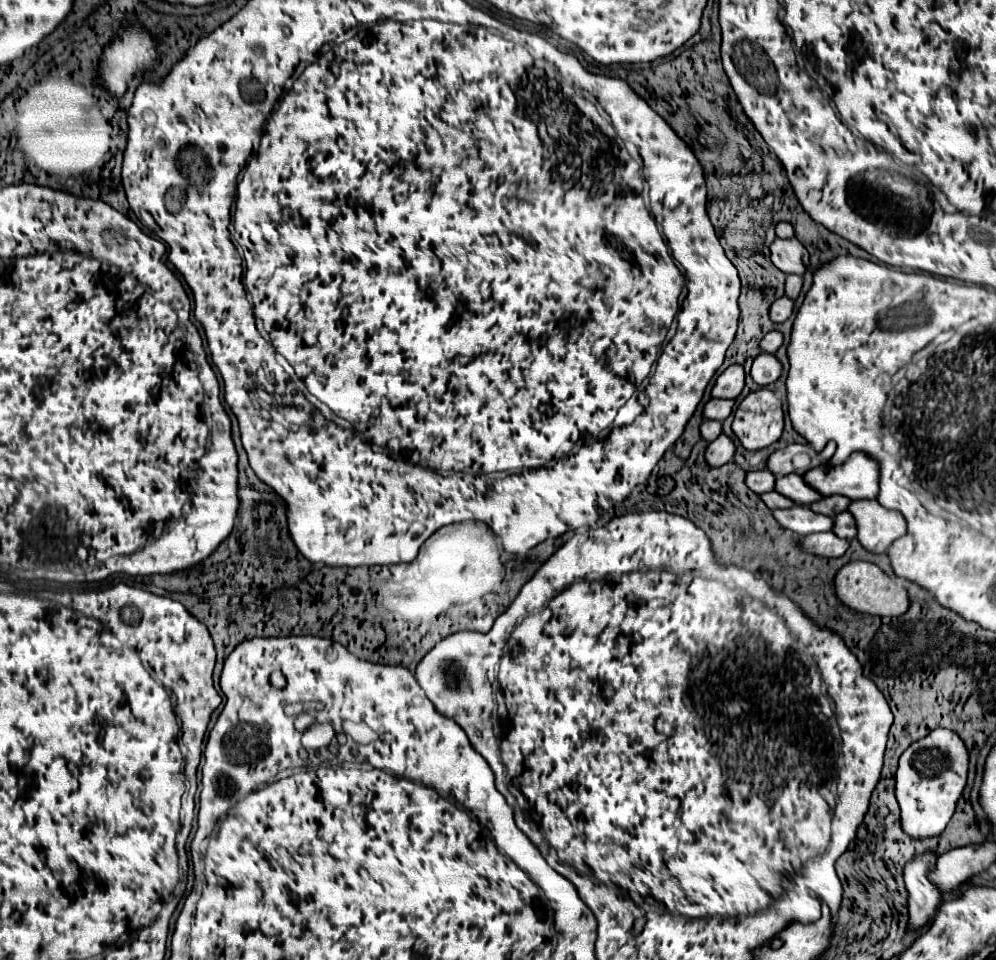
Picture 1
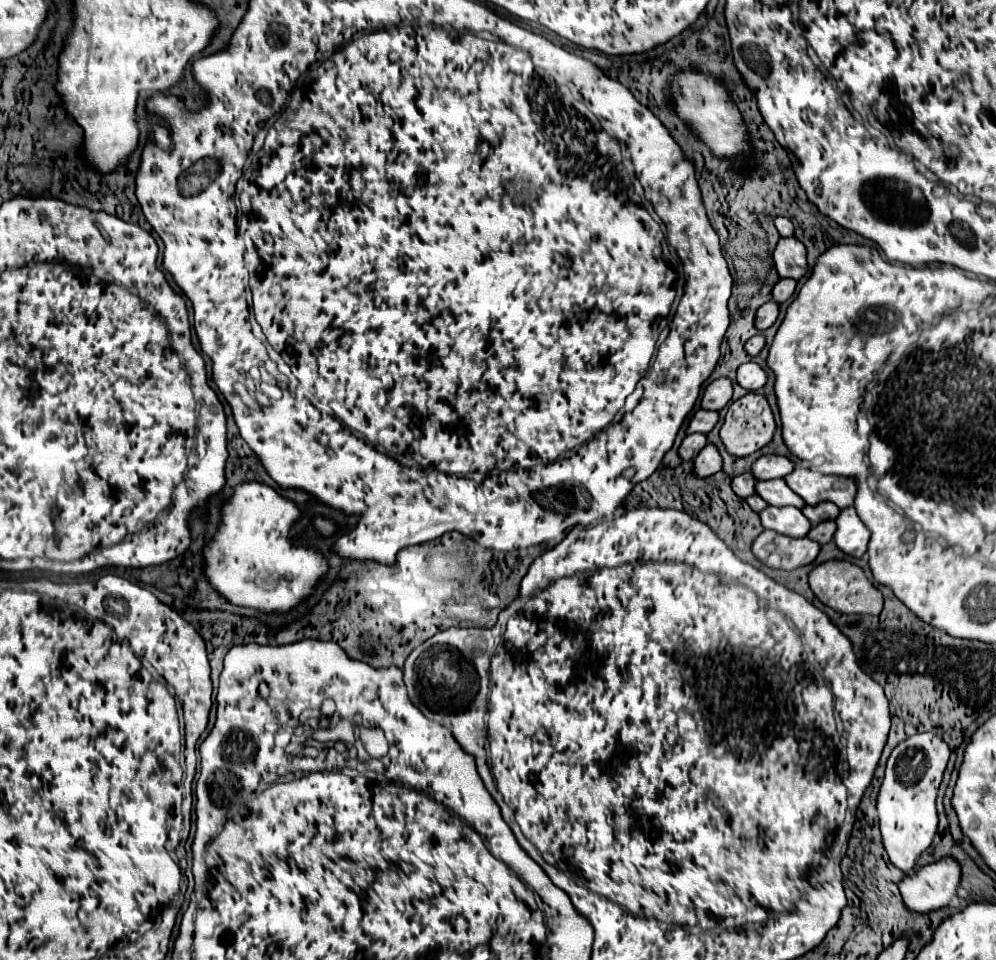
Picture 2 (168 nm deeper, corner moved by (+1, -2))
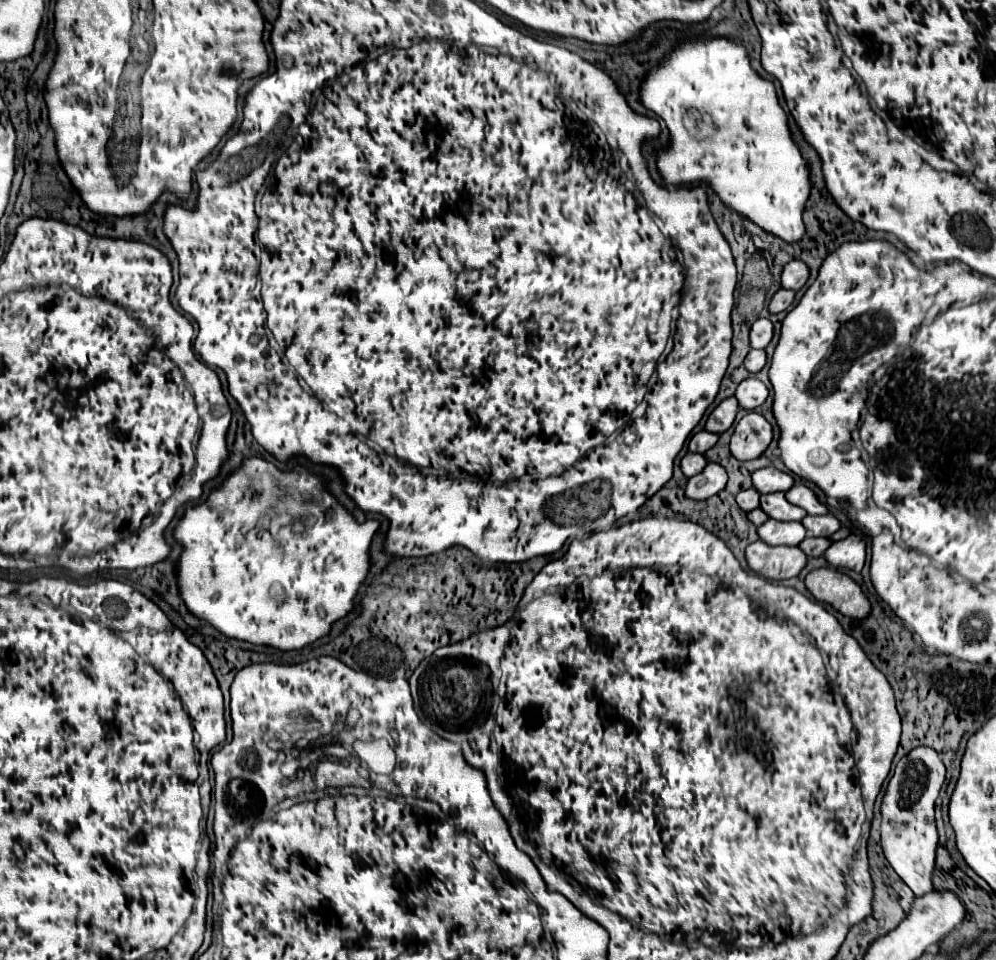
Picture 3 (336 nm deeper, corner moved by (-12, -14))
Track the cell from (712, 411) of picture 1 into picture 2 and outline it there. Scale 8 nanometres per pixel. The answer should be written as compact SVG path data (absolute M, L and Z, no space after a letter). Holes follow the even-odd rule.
M700 408L700 410L694 414L694 418L690 420L690 424L688 424L688 434L690 434L690 432L708 434L708 432L716 426L716 422L718 422L718 412Z

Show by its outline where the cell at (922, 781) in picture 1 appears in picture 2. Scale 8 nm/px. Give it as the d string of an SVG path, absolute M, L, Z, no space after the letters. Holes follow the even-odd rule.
M924 732L900 742L886 764L884 782L878 794L878 816L884 848L890 860L904 872L912 872L916 860L930 848L938 832L936 798L950 760L950 746L936 734Z

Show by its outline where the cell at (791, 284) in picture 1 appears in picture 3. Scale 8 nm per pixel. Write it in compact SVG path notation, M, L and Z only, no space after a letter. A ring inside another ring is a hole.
M779 288L779 290L777 290L777 292L771 296L767 310L769 310L771 314L779 314L779 312L787 310L787 308L791 306L791 302L793 302L793 296L795 296L795 294L793 294L791 290Z

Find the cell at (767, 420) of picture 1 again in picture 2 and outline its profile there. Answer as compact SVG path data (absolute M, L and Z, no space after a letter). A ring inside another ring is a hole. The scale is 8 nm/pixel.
M748 392L730 404L720 438L730 454L750 456L772 440L774 430L776 422L768 400L758 392Z

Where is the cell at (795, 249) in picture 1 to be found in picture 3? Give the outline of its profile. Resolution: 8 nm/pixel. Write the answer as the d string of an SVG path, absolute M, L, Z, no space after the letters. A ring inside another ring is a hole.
M801 260L789 262L781 272L781 286L787 290L799 290L809 280L809 268Z

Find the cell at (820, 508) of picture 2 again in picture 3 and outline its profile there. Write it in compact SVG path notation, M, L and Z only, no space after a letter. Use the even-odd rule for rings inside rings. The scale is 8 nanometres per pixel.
M805 516L801 524L807 530L807 536L825 536L829 538L841 528L841 522L835 516Z

